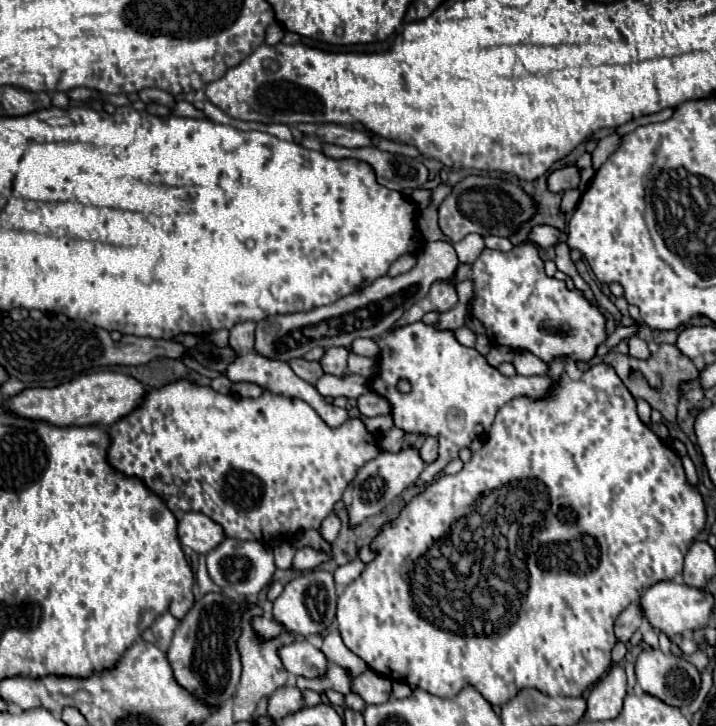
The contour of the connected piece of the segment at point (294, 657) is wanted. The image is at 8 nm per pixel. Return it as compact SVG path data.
M308 639L284 645L280 649L280 657L290 673L302 677L322 677L330 665L320 647Z

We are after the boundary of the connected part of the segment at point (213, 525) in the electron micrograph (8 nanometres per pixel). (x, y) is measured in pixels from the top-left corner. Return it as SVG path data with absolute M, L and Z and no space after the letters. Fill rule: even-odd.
M184 513L178 519L178 535L182 545L196 553L208 553L224 539L224 529L204 513Z

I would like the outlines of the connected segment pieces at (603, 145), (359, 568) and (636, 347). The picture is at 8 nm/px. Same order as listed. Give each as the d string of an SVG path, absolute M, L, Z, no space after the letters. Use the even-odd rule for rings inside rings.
M614 131L608 133L608 135L604 135L602 139L598 139L596 149L592 151L592 167L598 169L598 167L616 151L618 143L620 143L620 137L618 137Z
M354 559L352 563L340 567L340 569L334 573L334 579L336 579L336 583L348 585L348 583L352 583L354 579L358 579L358 575L364 571L364 567L366 567L366 565L364 565L360 559Z
M630 337L630 355L636 359L648 359L650 351L648 351L646 341L640 337Z

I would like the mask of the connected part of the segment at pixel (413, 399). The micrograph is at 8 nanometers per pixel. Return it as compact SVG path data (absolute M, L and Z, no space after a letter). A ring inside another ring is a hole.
M422 321L412 323L408 327L396 329L392 333L386 333L384 337L378 339L380 345L380 361L378 361L378 375L372 379L370 387L378 395L388 397L392 405L392 417L394 425L404 429L406 433L424 433L428 437L438 439L438 459L428 463L424 471L420 473L416 485L428 485L452 459L458 457L462 447L468 447L474 439L478 439L487 428L491 426L496 417L496 411L508 403L514 397L530 397L530 399L544 399L550 395L556 379L548 375L532 375L532 377L506 377L492 365L488 365L486 357L480 355L476 349L460 345L450 331L436 331L432 325L424 325ZM408 379L410 383L410 393L400 393L398 391L398 381Z

